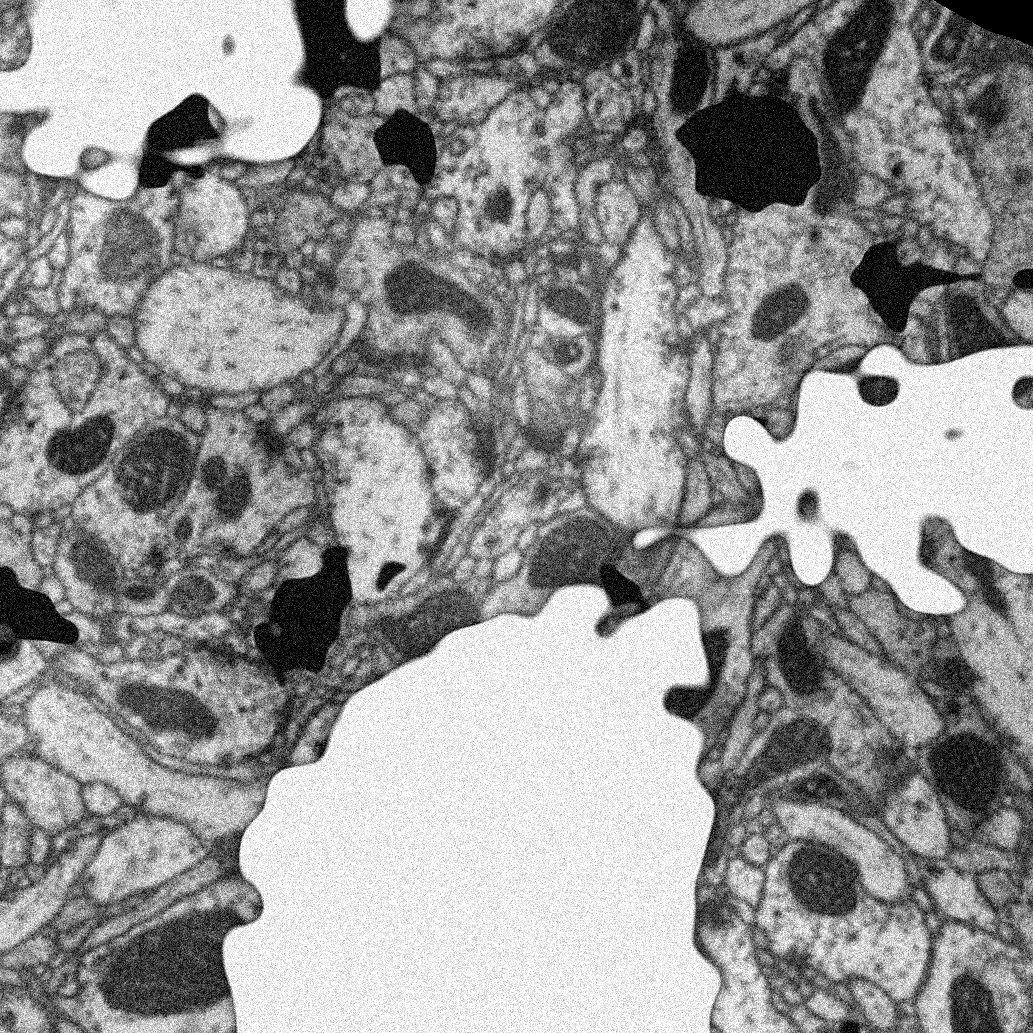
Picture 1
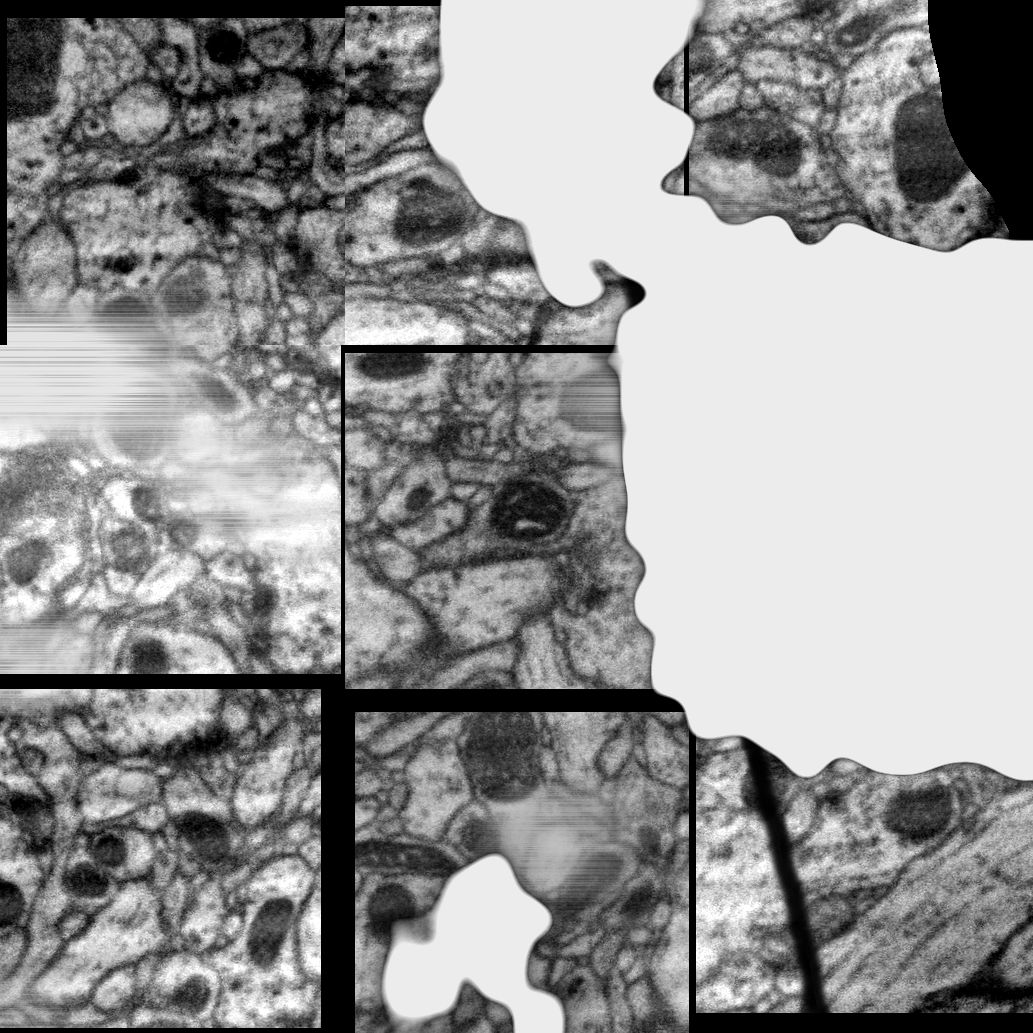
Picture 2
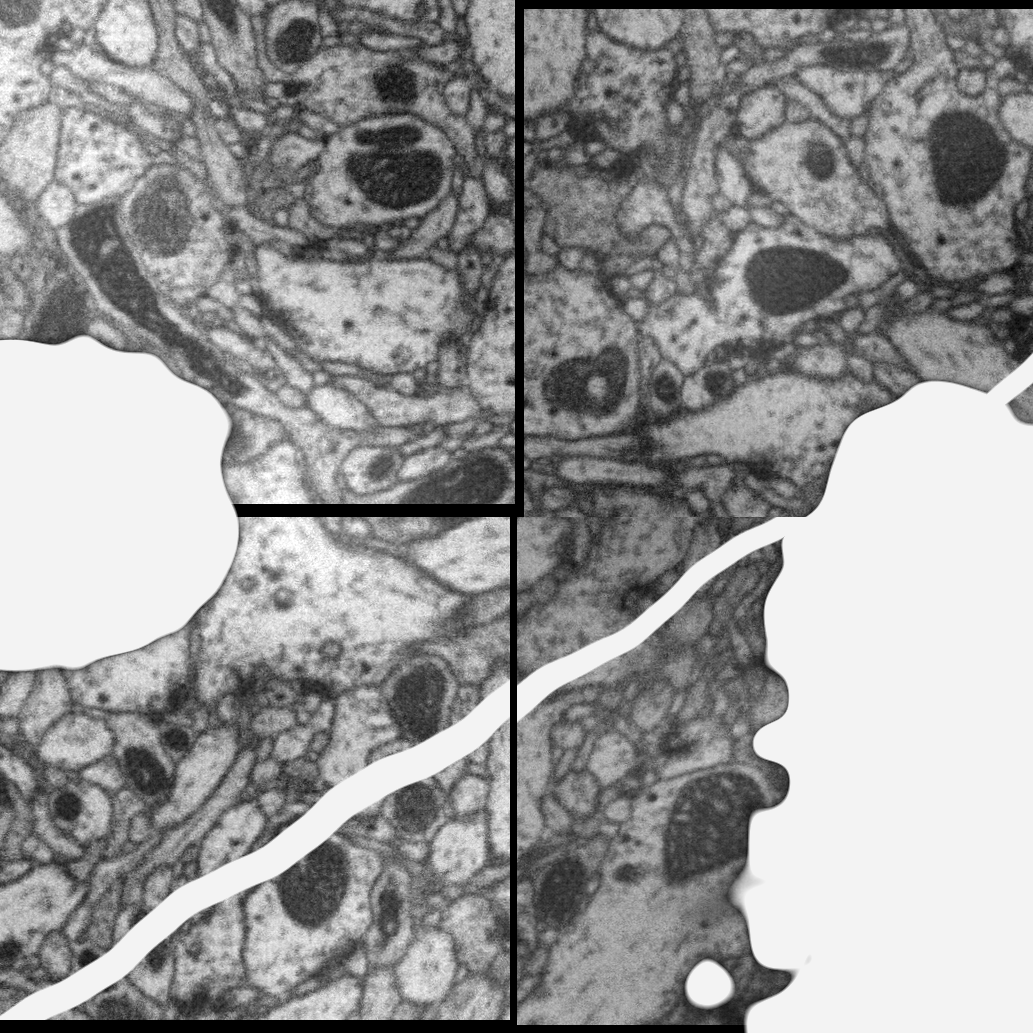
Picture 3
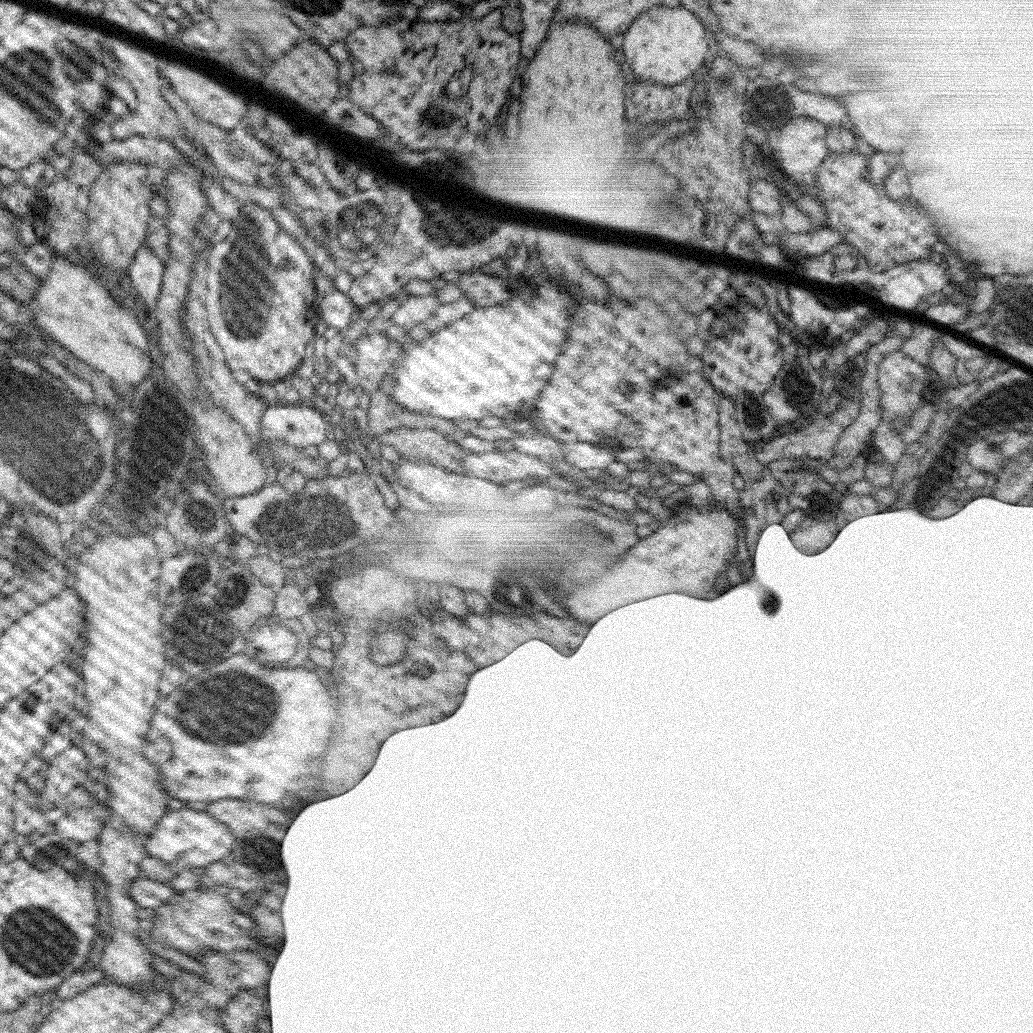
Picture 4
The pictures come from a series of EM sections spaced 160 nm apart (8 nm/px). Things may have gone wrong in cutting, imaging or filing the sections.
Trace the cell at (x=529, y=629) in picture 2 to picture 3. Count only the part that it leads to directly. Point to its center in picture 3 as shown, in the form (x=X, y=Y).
(x=523, y=769)

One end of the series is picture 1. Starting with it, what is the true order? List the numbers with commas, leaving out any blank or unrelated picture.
1, 4, 3, 2

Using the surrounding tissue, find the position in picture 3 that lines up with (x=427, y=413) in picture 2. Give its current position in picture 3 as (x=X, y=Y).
(x=399, y=366)

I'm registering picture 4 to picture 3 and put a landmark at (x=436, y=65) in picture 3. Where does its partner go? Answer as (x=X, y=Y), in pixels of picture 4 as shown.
(x=487, y=159)

